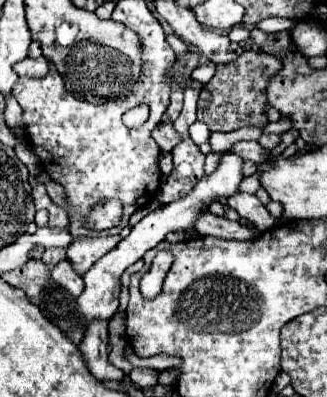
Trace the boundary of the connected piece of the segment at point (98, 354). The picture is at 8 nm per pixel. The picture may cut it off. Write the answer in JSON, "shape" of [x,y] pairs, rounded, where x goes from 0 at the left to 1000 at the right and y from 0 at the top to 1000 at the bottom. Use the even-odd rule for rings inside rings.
{"shape":[[[291,809],[291,819],[266,824],[266,849],[242,864],[242,879],[278,945],[297,960],[333,960],[333,955],[376,960],[382,945],[370,929],[333,914],[321,869],[327,869],[327,809]]]}

